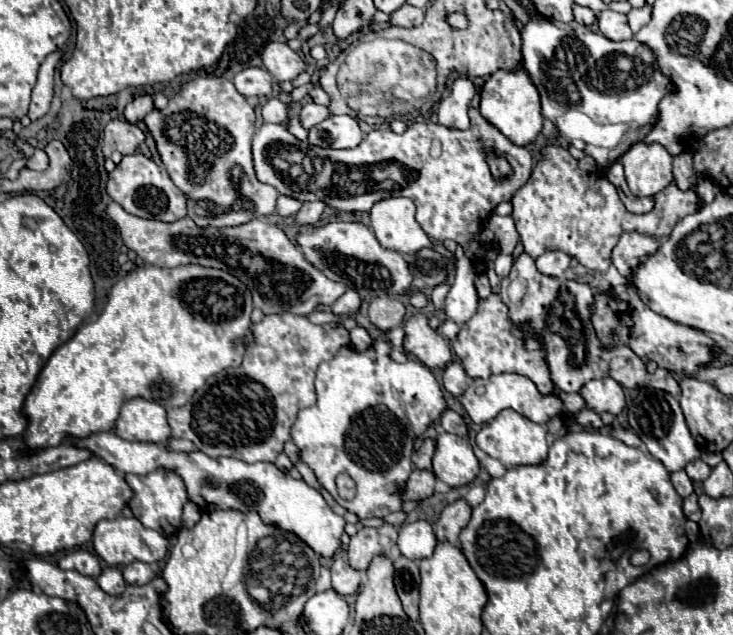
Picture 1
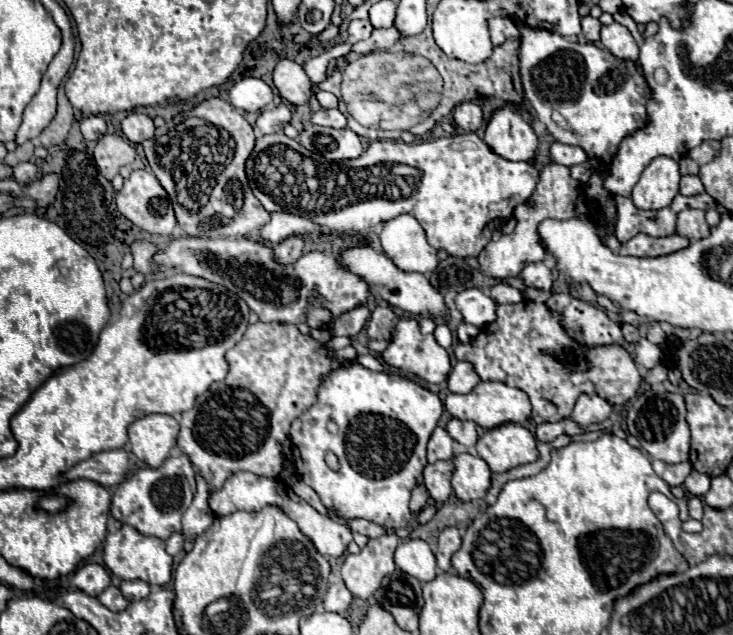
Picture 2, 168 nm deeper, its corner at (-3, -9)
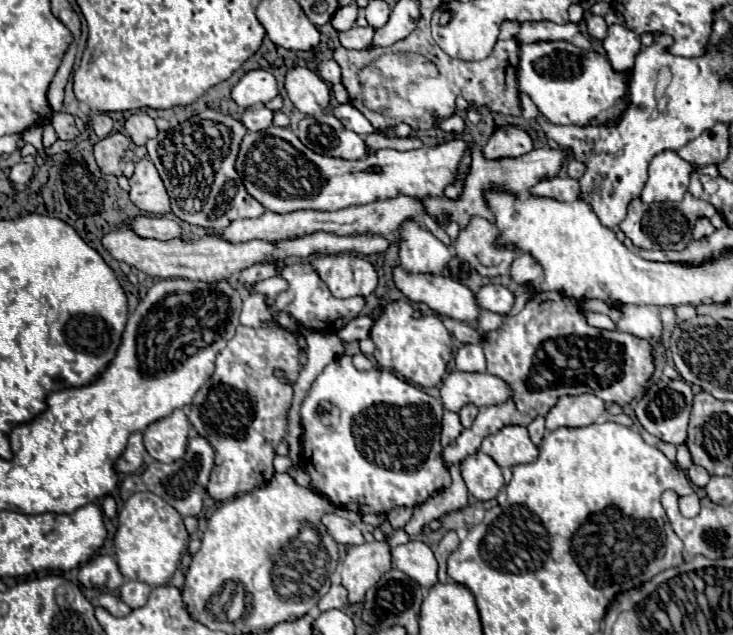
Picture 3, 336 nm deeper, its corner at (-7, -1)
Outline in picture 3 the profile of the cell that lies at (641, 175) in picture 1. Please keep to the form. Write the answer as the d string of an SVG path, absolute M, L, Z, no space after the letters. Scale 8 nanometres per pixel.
M664 150L656 154L648 168L648 180L642 190L642 200L650 202L664 202L682 200L688 180L690 180L692 164L682 160L674 150Z

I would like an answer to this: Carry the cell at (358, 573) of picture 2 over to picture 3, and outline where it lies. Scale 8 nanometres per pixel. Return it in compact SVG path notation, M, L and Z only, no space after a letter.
M386 520L380 524L380 530L386 532L384 540L350 546L344 562L338 568L342 584L348 590L348 602L364 600L366 590L372 588L372 584L376 584L376 580L380 580L380 576L390 570L390 536L394 534L394 528Z

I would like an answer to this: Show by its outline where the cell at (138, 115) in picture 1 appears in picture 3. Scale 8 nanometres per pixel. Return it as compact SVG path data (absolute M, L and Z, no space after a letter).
M136 112L132 114L128 120L126 120L126 132L130 134L130 138L136 142L136 144L146 144L146 140L150 138L156 138L158 134L158 128L154 124L154 120L146 114L146 112Z

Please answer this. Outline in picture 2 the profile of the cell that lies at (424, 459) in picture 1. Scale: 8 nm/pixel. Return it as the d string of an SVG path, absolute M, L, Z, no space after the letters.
M436 428L430 436L430 442L428 442L428 462L434 464L438 460L448 460L454 456L454 450L456 450L456 442L448 436L448 432L444 428Z

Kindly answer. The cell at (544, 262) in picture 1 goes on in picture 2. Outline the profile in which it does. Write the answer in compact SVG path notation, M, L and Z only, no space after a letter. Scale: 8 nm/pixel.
M536 262L536 264L528 264L522 270L522 280L528 288L536 286L542 290L550 290L554 284L554 276L552 276L552 268L548 268L544 262Z

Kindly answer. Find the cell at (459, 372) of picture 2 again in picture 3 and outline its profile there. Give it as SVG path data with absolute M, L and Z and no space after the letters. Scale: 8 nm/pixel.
M464 344L456 352L456 370L460 372L486 372L486 360L480 344Z

